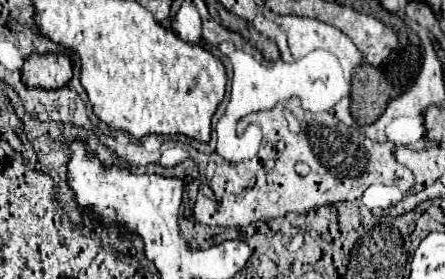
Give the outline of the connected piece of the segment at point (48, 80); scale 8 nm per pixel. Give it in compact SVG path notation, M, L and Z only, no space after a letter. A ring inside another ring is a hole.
M32 53L24 59L22 83L30 89L60 89L72 77L72 61L68 55Z

